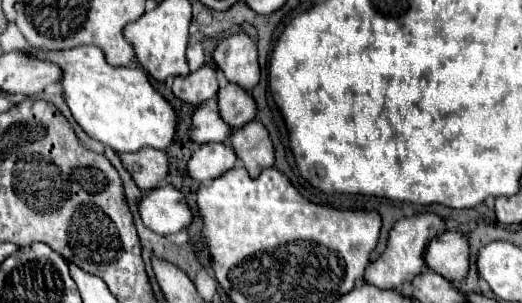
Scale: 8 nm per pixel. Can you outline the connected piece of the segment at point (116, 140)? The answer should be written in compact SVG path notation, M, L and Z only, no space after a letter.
M76 46L60 52L26 48L26 52L62 68L60 86L64 90L64 100L74 120L90 138L100 140L116 152L136 152L144 146L166 150L172 144L176 114L172 106L150 86L142 68L110 66L102 50L94 46Z

